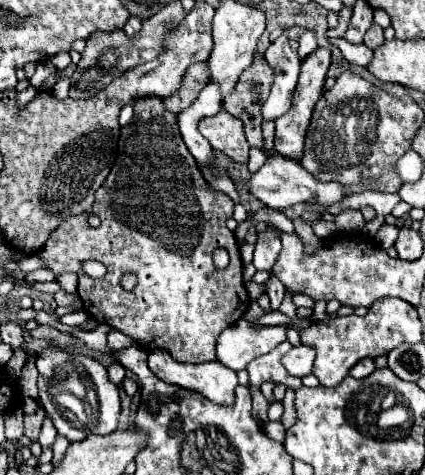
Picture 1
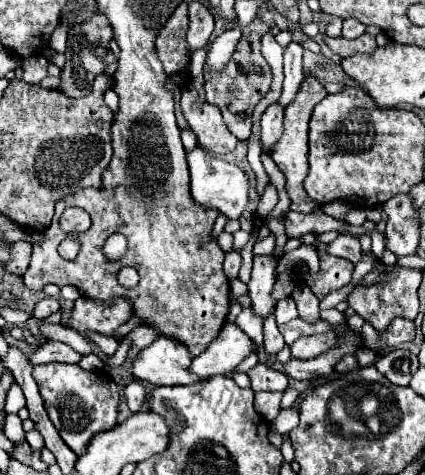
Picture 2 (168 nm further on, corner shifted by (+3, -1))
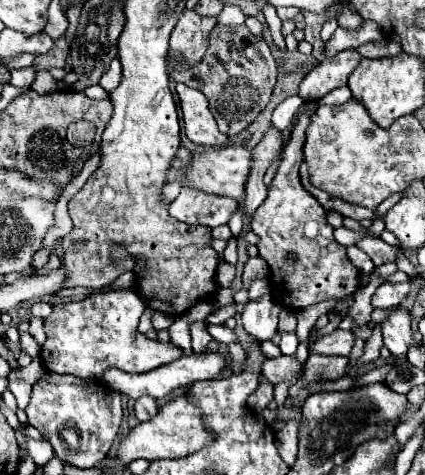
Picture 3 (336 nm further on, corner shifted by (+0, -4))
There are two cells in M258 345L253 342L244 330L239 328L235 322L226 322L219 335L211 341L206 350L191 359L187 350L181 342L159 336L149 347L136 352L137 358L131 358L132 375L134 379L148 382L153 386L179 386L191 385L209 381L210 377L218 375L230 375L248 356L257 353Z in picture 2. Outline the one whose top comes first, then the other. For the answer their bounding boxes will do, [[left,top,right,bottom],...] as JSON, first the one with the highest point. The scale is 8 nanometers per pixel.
[[188,322,258,377],[131,336,210,386]]

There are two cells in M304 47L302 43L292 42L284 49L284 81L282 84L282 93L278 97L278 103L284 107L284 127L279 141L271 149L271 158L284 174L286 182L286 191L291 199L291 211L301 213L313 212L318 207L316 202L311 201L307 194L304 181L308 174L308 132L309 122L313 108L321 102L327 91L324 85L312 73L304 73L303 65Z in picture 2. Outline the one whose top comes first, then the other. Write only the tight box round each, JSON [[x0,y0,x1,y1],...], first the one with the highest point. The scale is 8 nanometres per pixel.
[[278,42,305,107],[271,73,327,213]]

